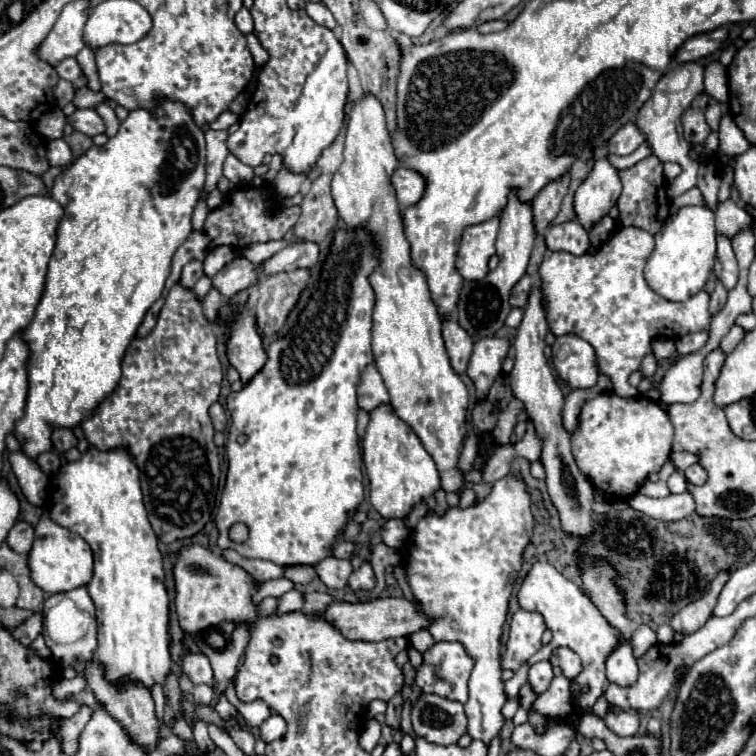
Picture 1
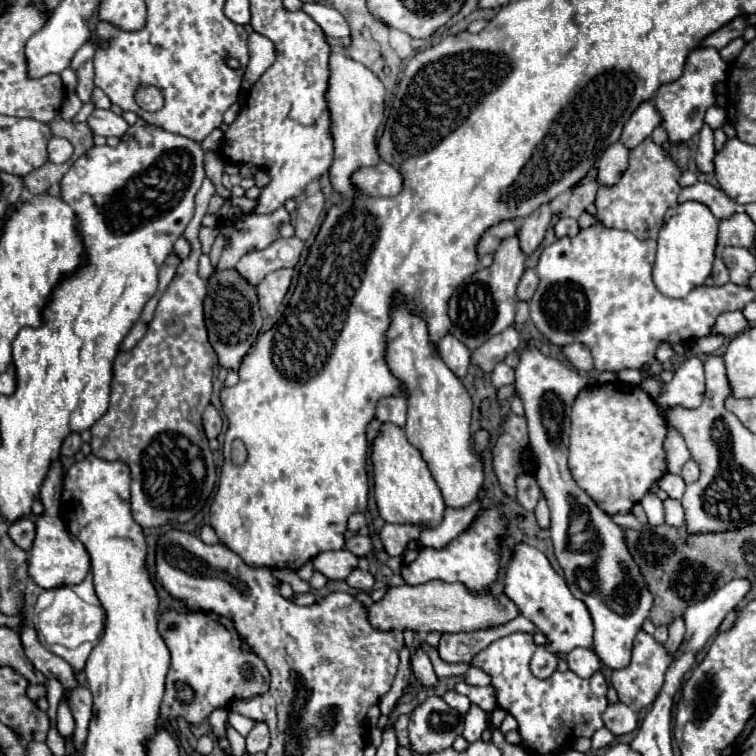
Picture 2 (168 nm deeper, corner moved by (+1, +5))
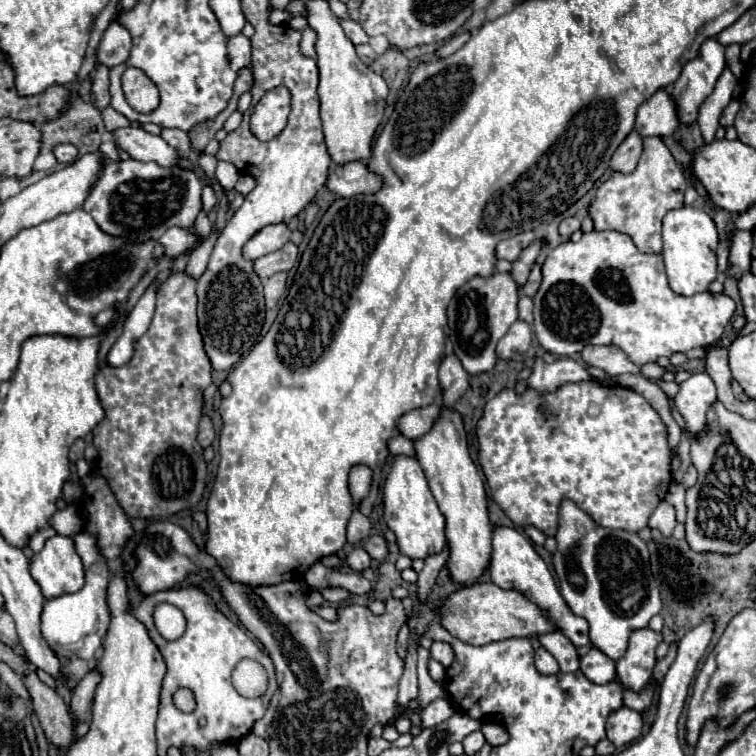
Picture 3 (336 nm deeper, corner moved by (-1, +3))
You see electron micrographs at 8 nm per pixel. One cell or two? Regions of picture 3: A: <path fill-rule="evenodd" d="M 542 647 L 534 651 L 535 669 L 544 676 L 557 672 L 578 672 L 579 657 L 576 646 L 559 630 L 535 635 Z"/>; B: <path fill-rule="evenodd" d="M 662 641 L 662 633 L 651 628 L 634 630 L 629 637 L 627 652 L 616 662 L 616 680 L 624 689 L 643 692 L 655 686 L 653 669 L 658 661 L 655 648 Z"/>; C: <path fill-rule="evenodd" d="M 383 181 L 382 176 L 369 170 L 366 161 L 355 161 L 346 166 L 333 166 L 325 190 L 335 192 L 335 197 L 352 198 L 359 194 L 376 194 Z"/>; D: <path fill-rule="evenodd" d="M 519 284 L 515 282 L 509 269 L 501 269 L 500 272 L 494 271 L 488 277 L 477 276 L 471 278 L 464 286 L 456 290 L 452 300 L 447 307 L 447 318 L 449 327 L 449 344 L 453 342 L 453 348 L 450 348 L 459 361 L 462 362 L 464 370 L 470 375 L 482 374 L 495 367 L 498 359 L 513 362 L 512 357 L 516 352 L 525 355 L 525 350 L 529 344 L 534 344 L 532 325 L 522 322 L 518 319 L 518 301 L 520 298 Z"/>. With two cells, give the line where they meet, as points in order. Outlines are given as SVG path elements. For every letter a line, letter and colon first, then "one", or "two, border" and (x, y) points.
A: two, border (542, 647), (553, 656), (560, 670)
B: one
C: one
D: two, border (517, 318), (496, 343), (495, 353), (498, 358)

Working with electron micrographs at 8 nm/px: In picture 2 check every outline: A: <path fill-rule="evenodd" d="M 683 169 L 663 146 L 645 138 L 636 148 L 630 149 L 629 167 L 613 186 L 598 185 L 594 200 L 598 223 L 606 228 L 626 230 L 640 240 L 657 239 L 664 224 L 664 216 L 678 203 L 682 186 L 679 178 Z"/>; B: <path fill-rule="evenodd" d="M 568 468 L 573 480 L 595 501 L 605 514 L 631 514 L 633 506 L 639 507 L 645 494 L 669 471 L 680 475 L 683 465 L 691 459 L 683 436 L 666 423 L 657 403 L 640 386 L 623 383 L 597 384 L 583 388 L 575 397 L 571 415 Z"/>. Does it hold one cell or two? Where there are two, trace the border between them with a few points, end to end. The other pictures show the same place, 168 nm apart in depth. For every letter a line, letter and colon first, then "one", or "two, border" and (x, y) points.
A: one
B: two, border (668, 425), (663, 443), (667, 470)

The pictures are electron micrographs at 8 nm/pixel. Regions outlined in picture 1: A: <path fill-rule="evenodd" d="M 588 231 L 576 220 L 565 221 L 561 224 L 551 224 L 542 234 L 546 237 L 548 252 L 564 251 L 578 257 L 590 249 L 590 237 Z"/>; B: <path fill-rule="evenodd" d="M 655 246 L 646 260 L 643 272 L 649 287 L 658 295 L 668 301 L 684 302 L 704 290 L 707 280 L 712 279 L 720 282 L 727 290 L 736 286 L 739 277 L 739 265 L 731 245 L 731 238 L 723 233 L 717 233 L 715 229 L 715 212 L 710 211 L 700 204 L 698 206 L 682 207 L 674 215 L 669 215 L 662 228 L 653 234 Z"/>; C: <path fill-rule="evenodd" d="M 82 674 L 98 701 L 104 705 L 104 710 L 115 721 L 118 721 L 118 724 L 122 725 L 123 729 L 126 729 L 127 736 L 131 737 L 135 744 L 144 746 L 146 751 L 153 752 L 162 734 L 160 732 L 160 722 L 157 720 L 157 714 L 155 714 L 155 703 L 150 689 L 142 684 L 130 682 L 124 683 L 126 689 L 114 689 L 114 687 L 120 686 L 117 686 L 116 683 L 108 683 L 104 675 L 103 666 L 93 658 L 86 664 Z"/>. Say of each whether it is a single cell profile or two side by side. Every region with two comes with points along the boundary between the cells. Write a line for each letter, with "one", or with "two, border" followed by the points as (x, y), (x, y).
A: one
B: two, border (717, 233), (715, 235), (716, 252), (710, 271), (712, 276)
C: one

